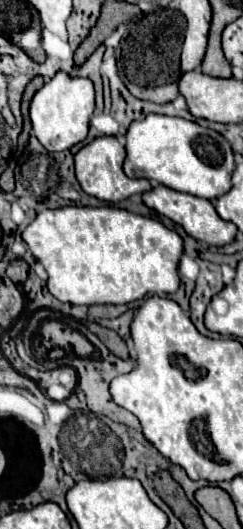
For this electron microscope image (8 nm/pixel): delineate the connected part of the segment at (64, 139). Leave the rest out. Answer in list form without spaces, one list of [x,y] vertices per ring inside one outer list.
[[[56,72],[32,98],[30,102],[30,122],[32,132],[40,144],[50,152],[68,150],[82,142],[88,134],[88,122],[94,112],[94,84],[88,78],[76,78],[68,72]]]

